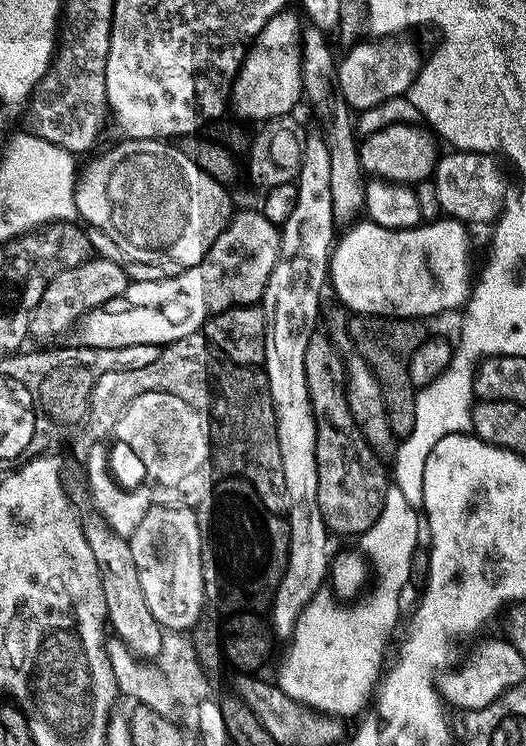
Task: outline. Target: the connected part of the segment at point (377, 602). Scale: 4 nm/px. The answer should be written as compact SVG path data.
M390 486L382 502L382 514L378 514L378 522L370 526L370 530L361 532L358 537L359 551L363 552L374 565L374 572L380 575L376 582L376 590L369 600L356 604L353 608L342 608L328 590L321 590L302 610L298 622L294 626L292 635L287 641L288 654L280 666L280 680L278 687L292 700L302 704L305 708L315 710L337 718L352 716L359 713L364 702L369 701L374 687L382 675L385 667L384 651L388 648L388 639L400 620L400 591L409 587L412 575L410 574L410 558L414 558L414 550L421 547L422 516L417 509L406 502L402 490Z

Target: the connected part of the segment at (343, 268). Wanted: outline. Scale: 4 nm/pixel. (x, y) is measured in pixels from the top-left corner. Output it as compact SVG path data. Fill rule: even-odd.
M367 218L353 223L353 228L348 228L344 233L339 233L331 250L331 259L328 261L328 271L330 273L330 288L336 291L336 296L349 308L349 313L361 316L394 316L397 318L425 318L424 316L436 316L439 312L452 312L463 309L468 302L468 297L472 294L474 283L474 268L472 272L472 240L468 237L469 229L459 220L451 218L436 218L431 222L421 222L415 228L387 228L378 226Z

